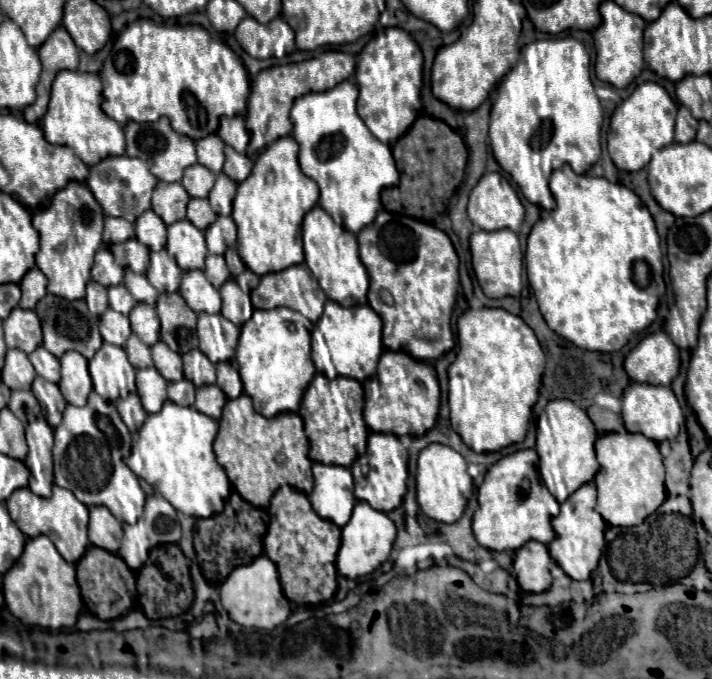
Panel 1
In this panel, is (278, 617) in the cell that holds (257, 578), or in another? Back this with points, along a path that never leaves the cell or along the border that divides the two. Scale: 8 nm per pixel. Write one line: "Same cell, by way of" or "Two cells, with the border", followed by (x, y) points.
Same cell, by way of (270, 598)

